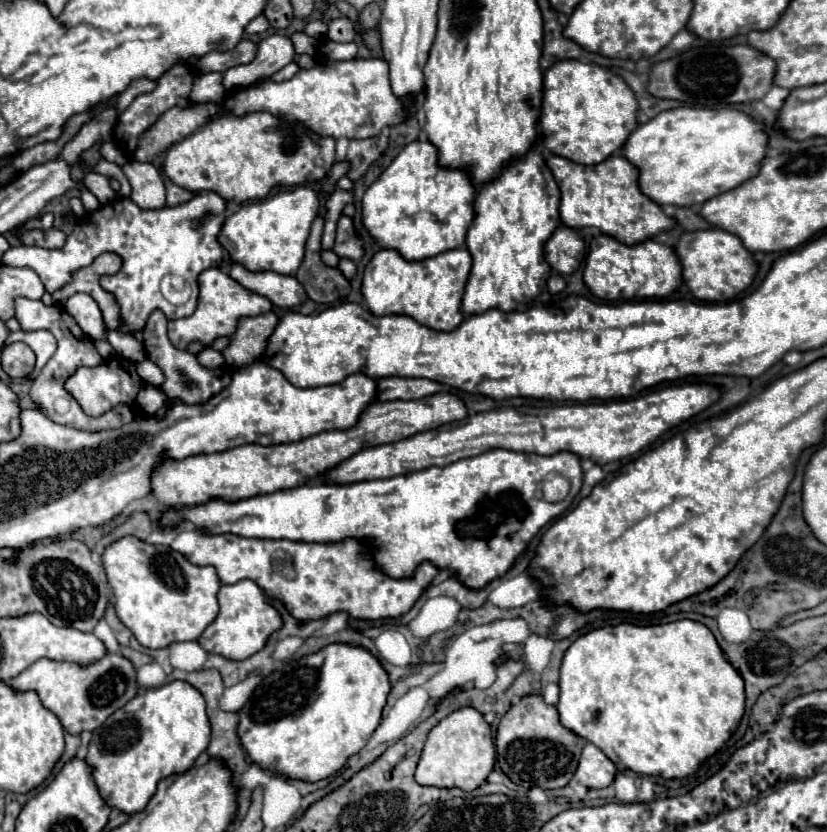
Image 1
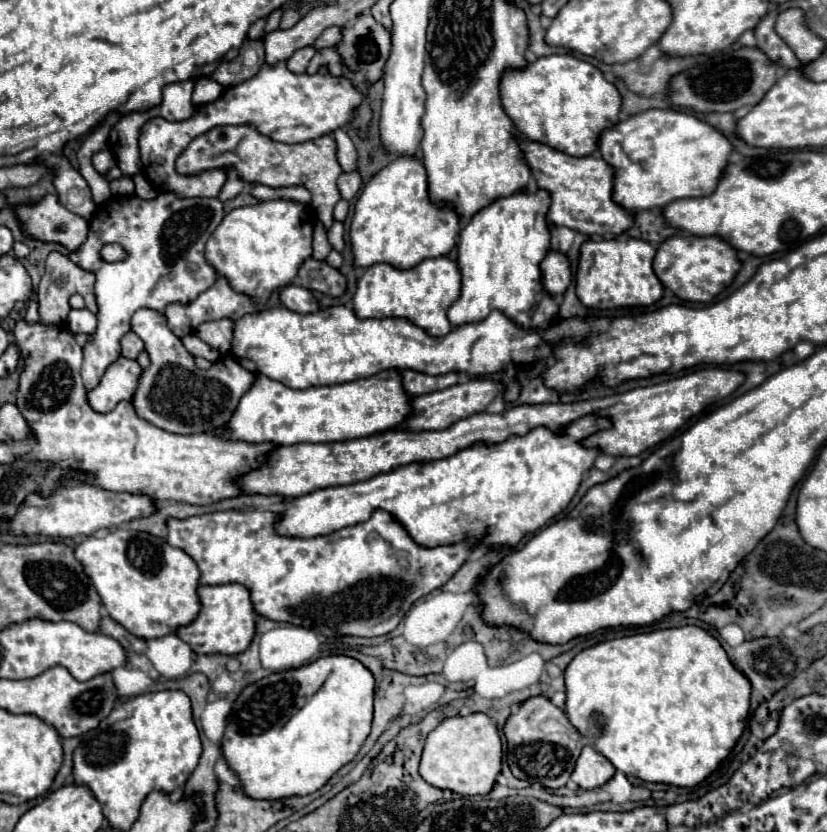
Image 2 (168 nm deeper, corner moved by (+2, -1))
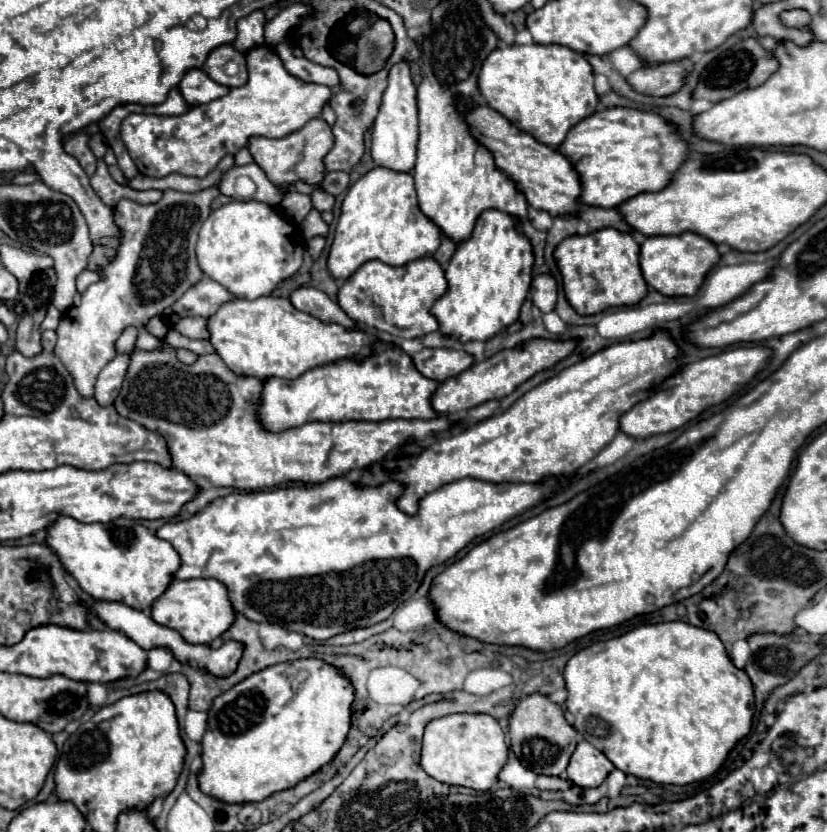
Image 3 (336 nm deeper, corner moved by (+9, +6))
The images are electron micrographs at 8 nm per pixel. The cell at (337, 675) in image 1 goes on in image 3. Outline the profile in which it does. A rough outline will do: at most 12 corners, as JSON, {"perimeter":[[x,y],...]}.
{"perimeter":[[317,658],[217,696],[199,788],[247,804],[329,764],[355,688]]}

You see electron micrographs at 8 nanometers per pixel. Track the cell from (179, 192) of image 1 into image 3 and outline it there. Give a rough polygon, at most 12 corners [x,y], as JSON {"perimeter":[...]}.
{"perimeter":[[269,46],[249,82],[181,116],[129,114],[139,172],[205,178],[249,136],[319,118],[331,88]]}

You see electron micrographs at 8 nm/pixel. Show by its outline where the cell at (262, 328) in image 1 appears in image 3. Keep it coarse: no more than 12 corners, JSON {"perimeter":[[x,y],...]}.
{"perimeter":[[187,318],[175,324],[187,338],[209,338],[207,318]]}

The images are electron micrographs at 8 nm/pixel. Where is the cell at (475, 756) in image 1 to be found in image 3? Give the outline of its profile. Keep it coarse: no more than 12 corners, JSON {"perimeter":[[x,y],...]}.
{"perimeter":[[489,714],[425,726],[421,768],[435,780],[489,790],[507,762]]}

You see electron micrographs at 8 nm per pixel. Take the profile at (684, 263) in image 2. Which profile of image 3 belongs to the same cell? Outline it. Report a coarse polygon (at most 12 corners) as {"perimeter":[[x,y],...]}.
{"perimeter":[[693,232],[649,236],[641,272],[665,296],[693,296],[719,262]]}

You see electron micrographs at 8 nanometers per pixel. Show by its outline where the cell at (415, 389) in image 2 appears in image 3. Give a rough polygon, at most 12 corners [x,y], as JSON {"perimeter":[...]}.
{"perimeter":[[423,348],[411,356],[429,380],[443,382],[473,364],[451,348]]}

